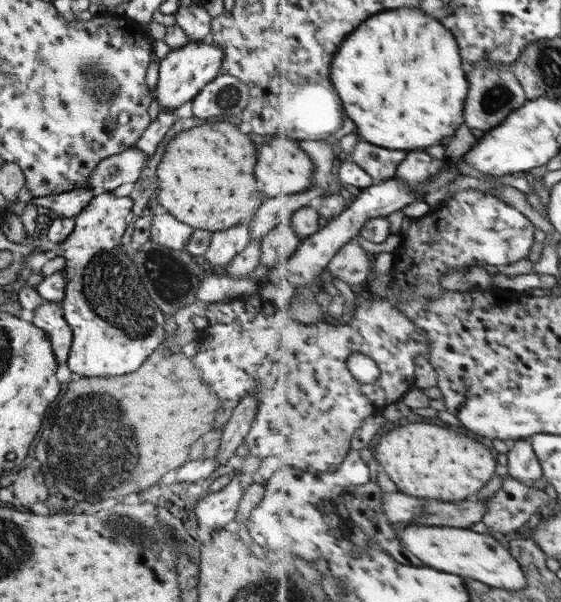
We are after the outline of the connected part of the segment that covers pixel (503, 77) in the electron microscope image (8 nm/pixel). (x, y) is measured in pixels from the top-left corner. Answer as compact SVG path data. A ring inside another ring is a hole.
M482 60L467 74L469 87L466 100L466 126L483 132L496 128L527 102L526 92L512 67L496 67L490 60Z

